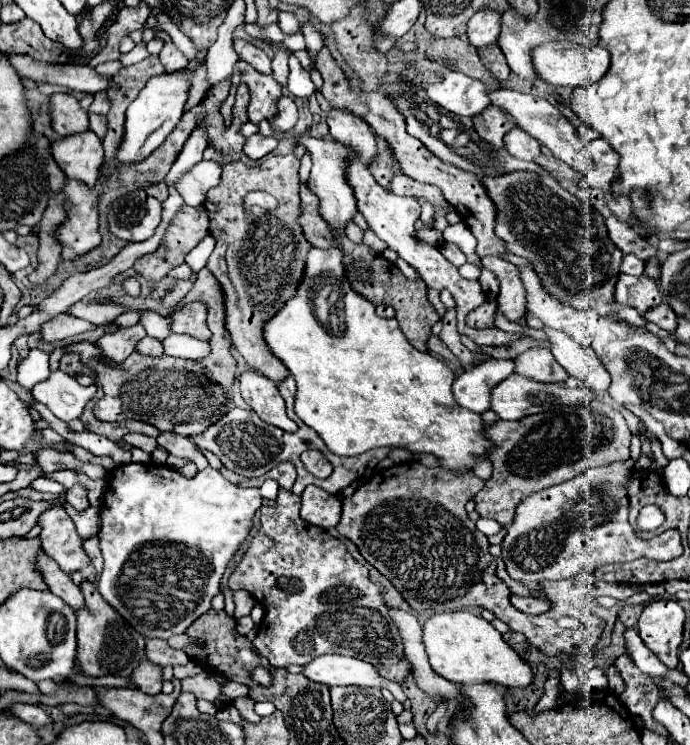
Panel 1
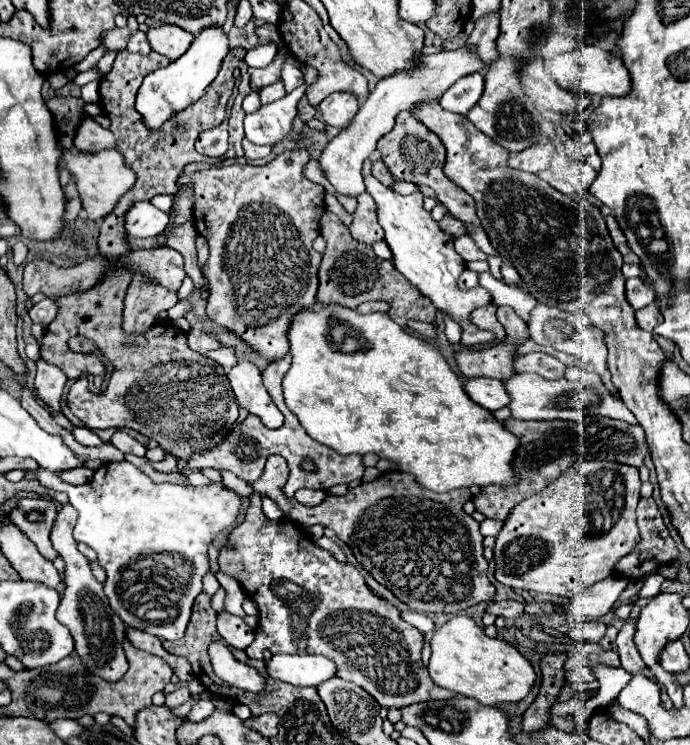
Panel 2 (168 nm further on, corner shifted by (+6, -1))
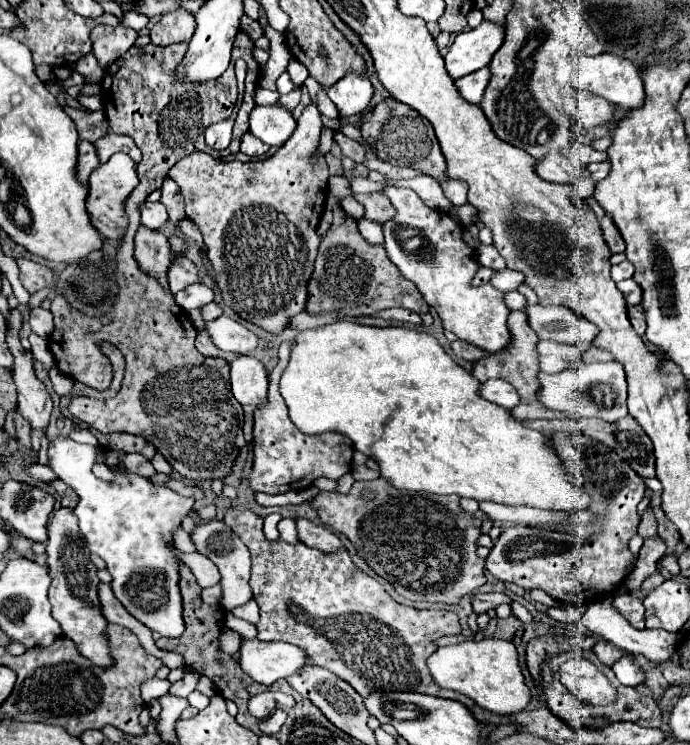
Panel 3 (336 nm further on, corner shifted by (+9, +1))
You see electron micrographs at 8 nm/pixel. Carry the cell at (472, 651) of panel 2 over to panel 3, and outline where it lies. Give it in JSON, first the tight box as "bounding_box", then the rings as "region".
{"bounding_box":[428,638,530,716],"region":[[[484,638],[480,642],[472,640],[454,646],[442,646],[428,658],[428,668],[438,686],[472,698],[480,708],[488,712],[508,716],[522,712],[530,702],[530,688],[524,684],[518,652],[512,642]]]}

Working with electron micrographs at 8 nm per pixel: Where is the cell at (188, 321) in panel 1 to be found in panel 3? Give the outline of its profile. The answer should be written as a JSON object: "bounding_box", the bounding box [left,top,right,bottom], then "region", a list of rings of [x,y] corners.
{"bounding_box":[196,330,236,360],"region":[[[206,330],[198,332],[198,336],[196,336],[196,348],[204,356],[216,356],[216,358],[226,358],[226,360],[234,360],[236,358],[236,354],[232,354],[232,352],[228,354],[228,352],[222,352],[220,348],[216,348]]]}

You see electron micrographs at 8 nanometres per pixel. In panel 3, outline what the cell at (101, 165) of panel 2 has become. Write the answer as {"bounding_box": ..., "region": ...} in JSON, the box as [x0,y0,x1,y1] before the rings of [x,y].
{"bounding_box":[88,154,138,242],"region":[[[114,154],[106,164],[100,164],[94,174],[90,174],[90,196],[88,196],[88,210],[92,214],[92,222],[96,230],[110,240],[120,242],[128,228],[126,224],[126,200],[132,190],[138,186],[136,164],[130,160],[128,154]]]}

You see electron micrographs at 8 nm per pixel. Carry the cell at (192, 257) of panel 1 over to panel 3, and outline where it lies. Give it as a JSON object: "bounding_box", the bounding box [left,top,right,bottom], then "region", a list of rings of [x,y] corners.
{"bounding_box":[176,284,214,310],"region":[[[198,284],[198,286],[188,286],[186,290],[176,294],[176,302],[178,306],[182,306],[184,310],[192,310],[192,308],[200,308],[204,304],[210,304],[214,300],[214,290],[206,284]]]}

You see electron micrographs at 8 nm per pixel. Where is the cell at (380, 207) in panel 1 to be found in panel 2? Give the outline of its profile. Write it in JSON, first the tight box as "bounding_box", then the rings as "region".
{"bounding_box":[365,176,495,344],"region":[[[365,176],[365,190],[375,202],[375,212],[379,226],[385,230],[385,242],[393,252],[393,264],[395,268],[413,284],[419,288],[421,294],[425,294],[437,310],[443,310],[451,314],[451,318],[463,328],[461,342],[465,344],[483,344],[495,340],[493,332],[479,330],[469,322],[469,312],[477,306],[485,306],[491,302],[491,296],[485,288],[476,286],[471,290],[461,290],[457,286],[457,278],[461,270],[465,268],[463,258],[455,252],[451,236],[443,234],[435,220],[431,220],[429,212],[423,208],[423,194],[415,192],[409,196],[397,194],[389,188],[385,188],[381,182],[377,182],[373,176]]]}

